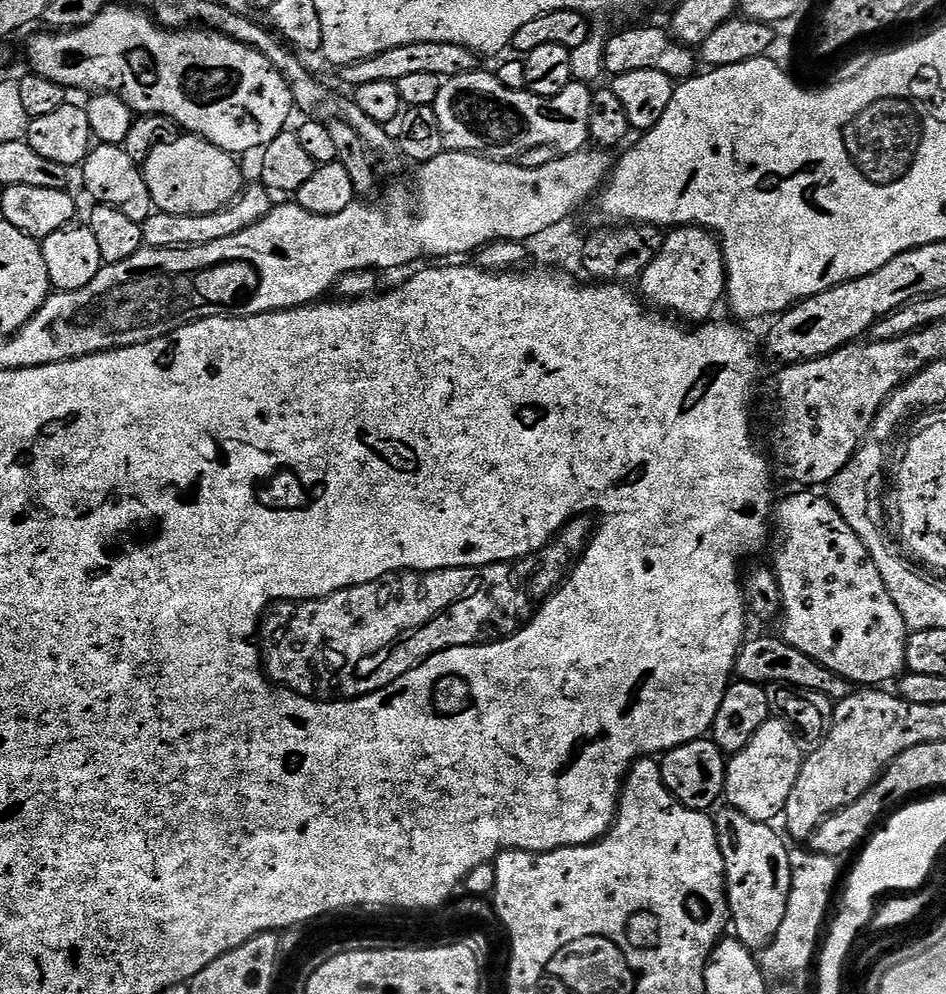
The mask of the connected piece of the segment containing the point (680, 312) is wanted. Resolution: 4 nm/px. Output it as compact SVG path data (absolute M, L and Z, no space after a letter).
M695 224L671 229L638 281L639 295L653 309L684 322L707 321L711 317L708 315L725 299L727 287L728 273L724 271L724 250L719 239Z

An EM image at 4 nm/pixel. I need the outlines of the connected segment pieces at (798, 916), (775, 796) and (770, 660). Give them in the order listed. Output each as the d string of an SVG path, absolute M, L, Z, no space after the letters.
M794 848L789 851L788 857L790 858L791 886L785 917L782 918L778 934L767 948L761 951L758 958L761 971L770 976L786 970L792 974L796 970L806 969L811 960L811 964L813 963L823 931L822 924L830 902L830 894L838 876L837 861L831 856L806 848L805 850Z
M769 718L746 747L728 760L723 799L746 814L746 818L754 818L763 824L775 821L775 816L777 819L783 813L790 790L794 790L794 782L798 782L805 755L805 749L798 746L788 727L781 720Z
M776 636L752 637L741 645L740 652L736 658L737 677L752 684L788 684L798 686L800 689L816 690L820 694L826 694L834 702L845 699L852 691L854 686L848 681L836 676L828 668L821 666L810 659L808 655L785 643Z

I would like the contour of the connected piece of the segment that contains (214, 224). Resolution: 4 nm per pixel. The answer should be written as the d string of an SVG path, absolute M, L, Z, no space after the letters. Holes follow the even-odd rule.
M249 183L241 191L239 197L226 208L219 208L210 214L166 214L159 210L153 211L150 218L142 225L144 229L144 243L149 248L193 248L206 246L210 242L218 242L218 238L230 238L230 234L238 234L254 222L258 222L270 214L274 207L274 196L263 183ZM273 199L273 200L272 200Z

